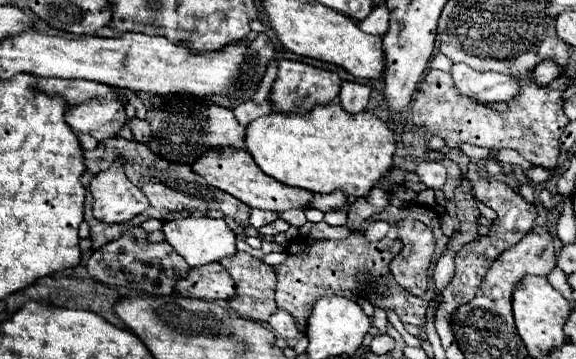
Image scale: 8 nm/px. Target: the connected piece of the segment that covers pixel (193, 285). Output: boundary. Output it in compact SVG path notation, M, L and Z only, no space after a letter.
M220 263L192 267L184 281L176 283L176 291L182 297L208 299L208 301L230 301L236 297L236 283L228 277L228 271Z

